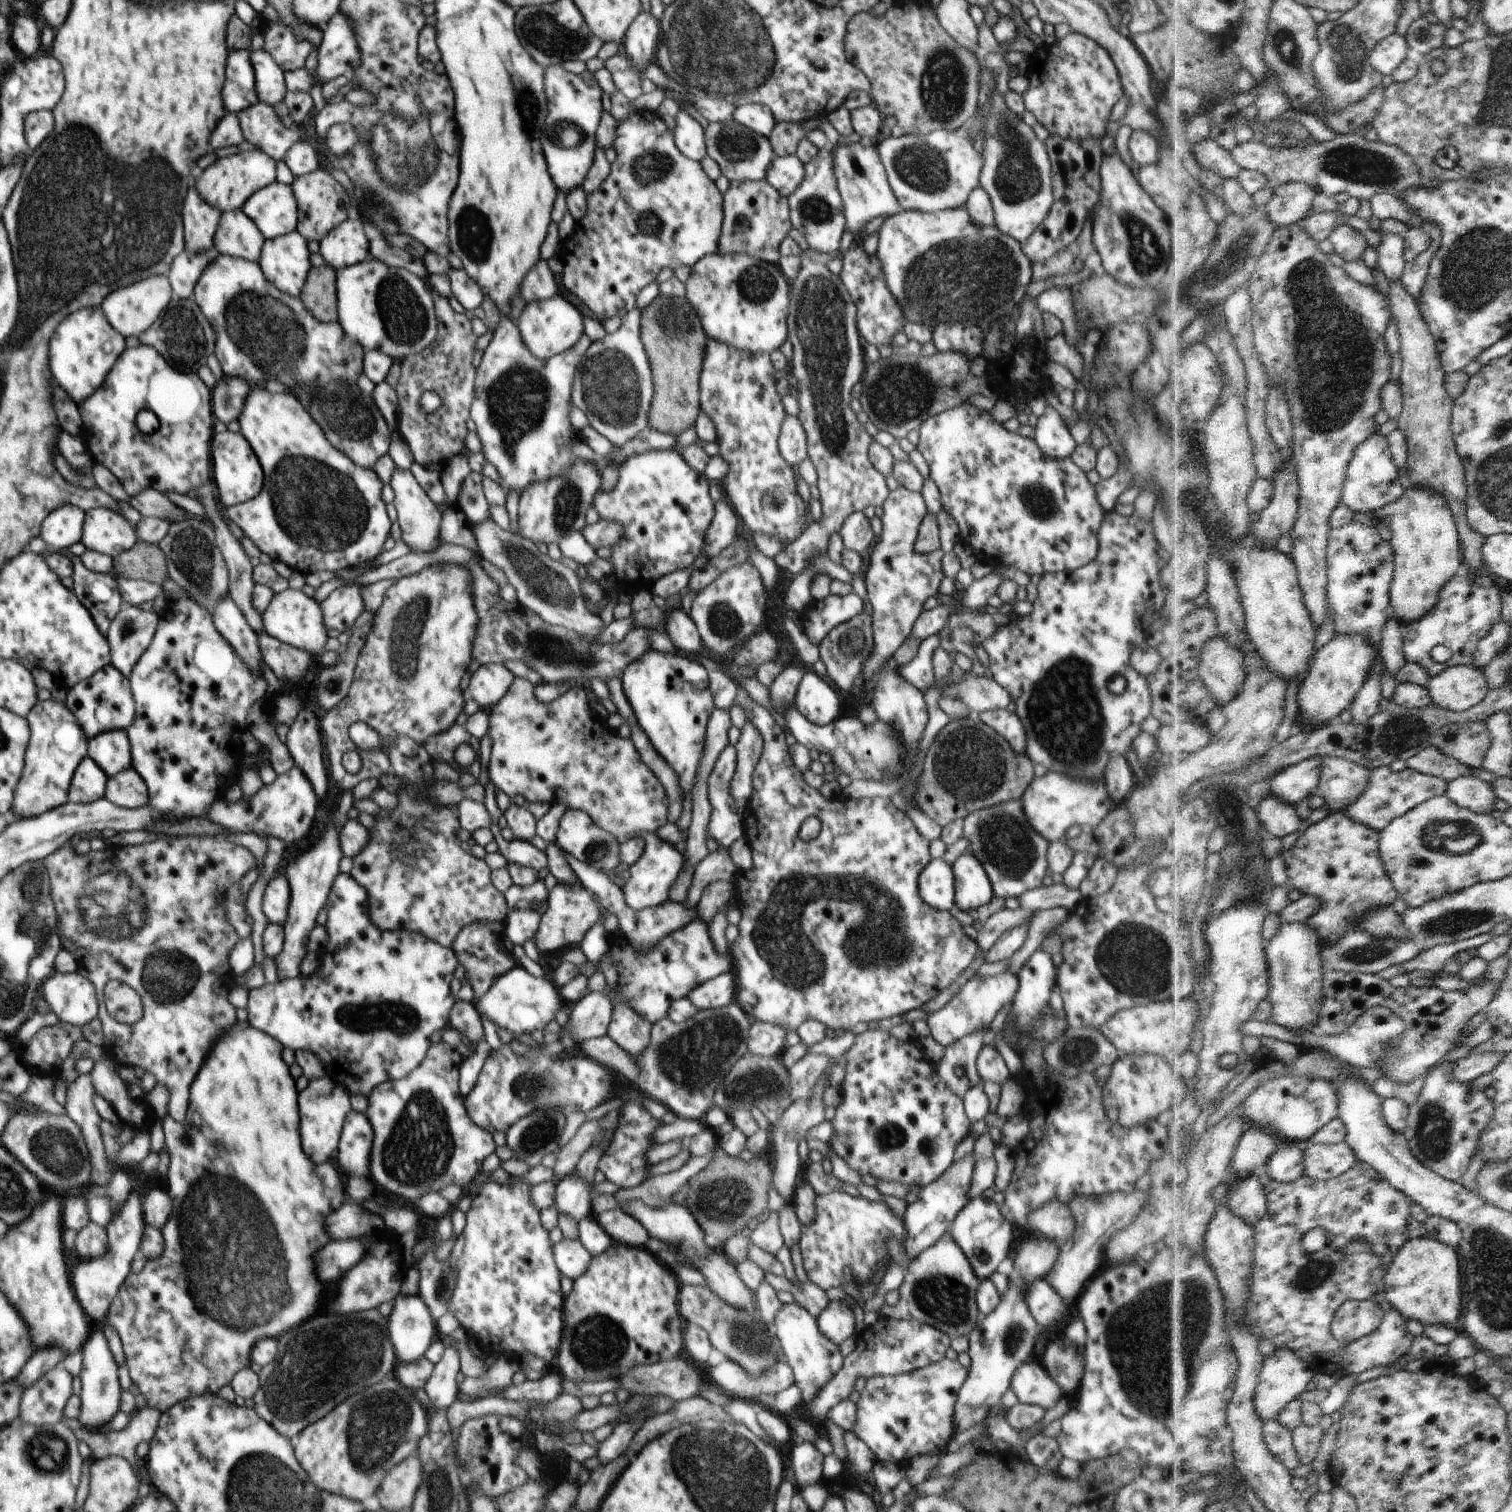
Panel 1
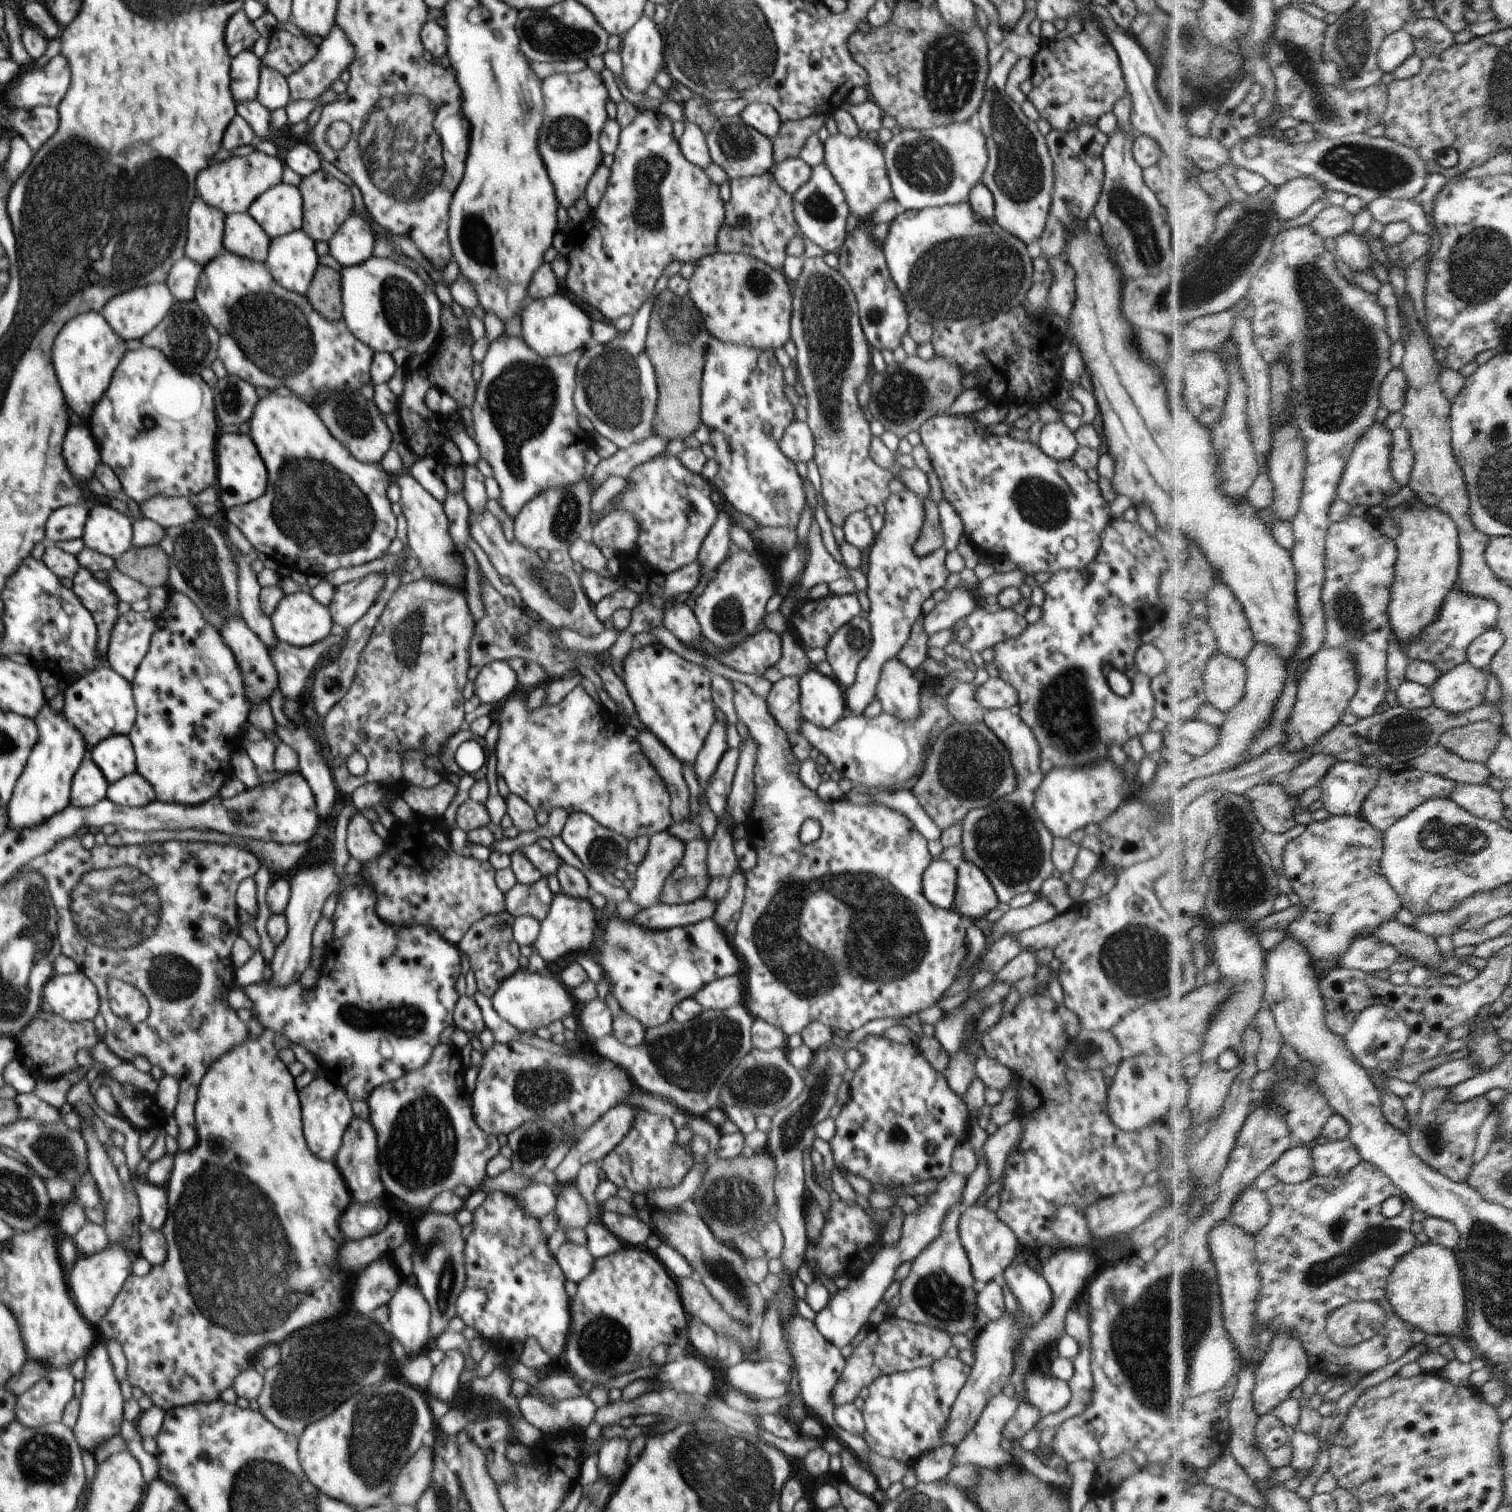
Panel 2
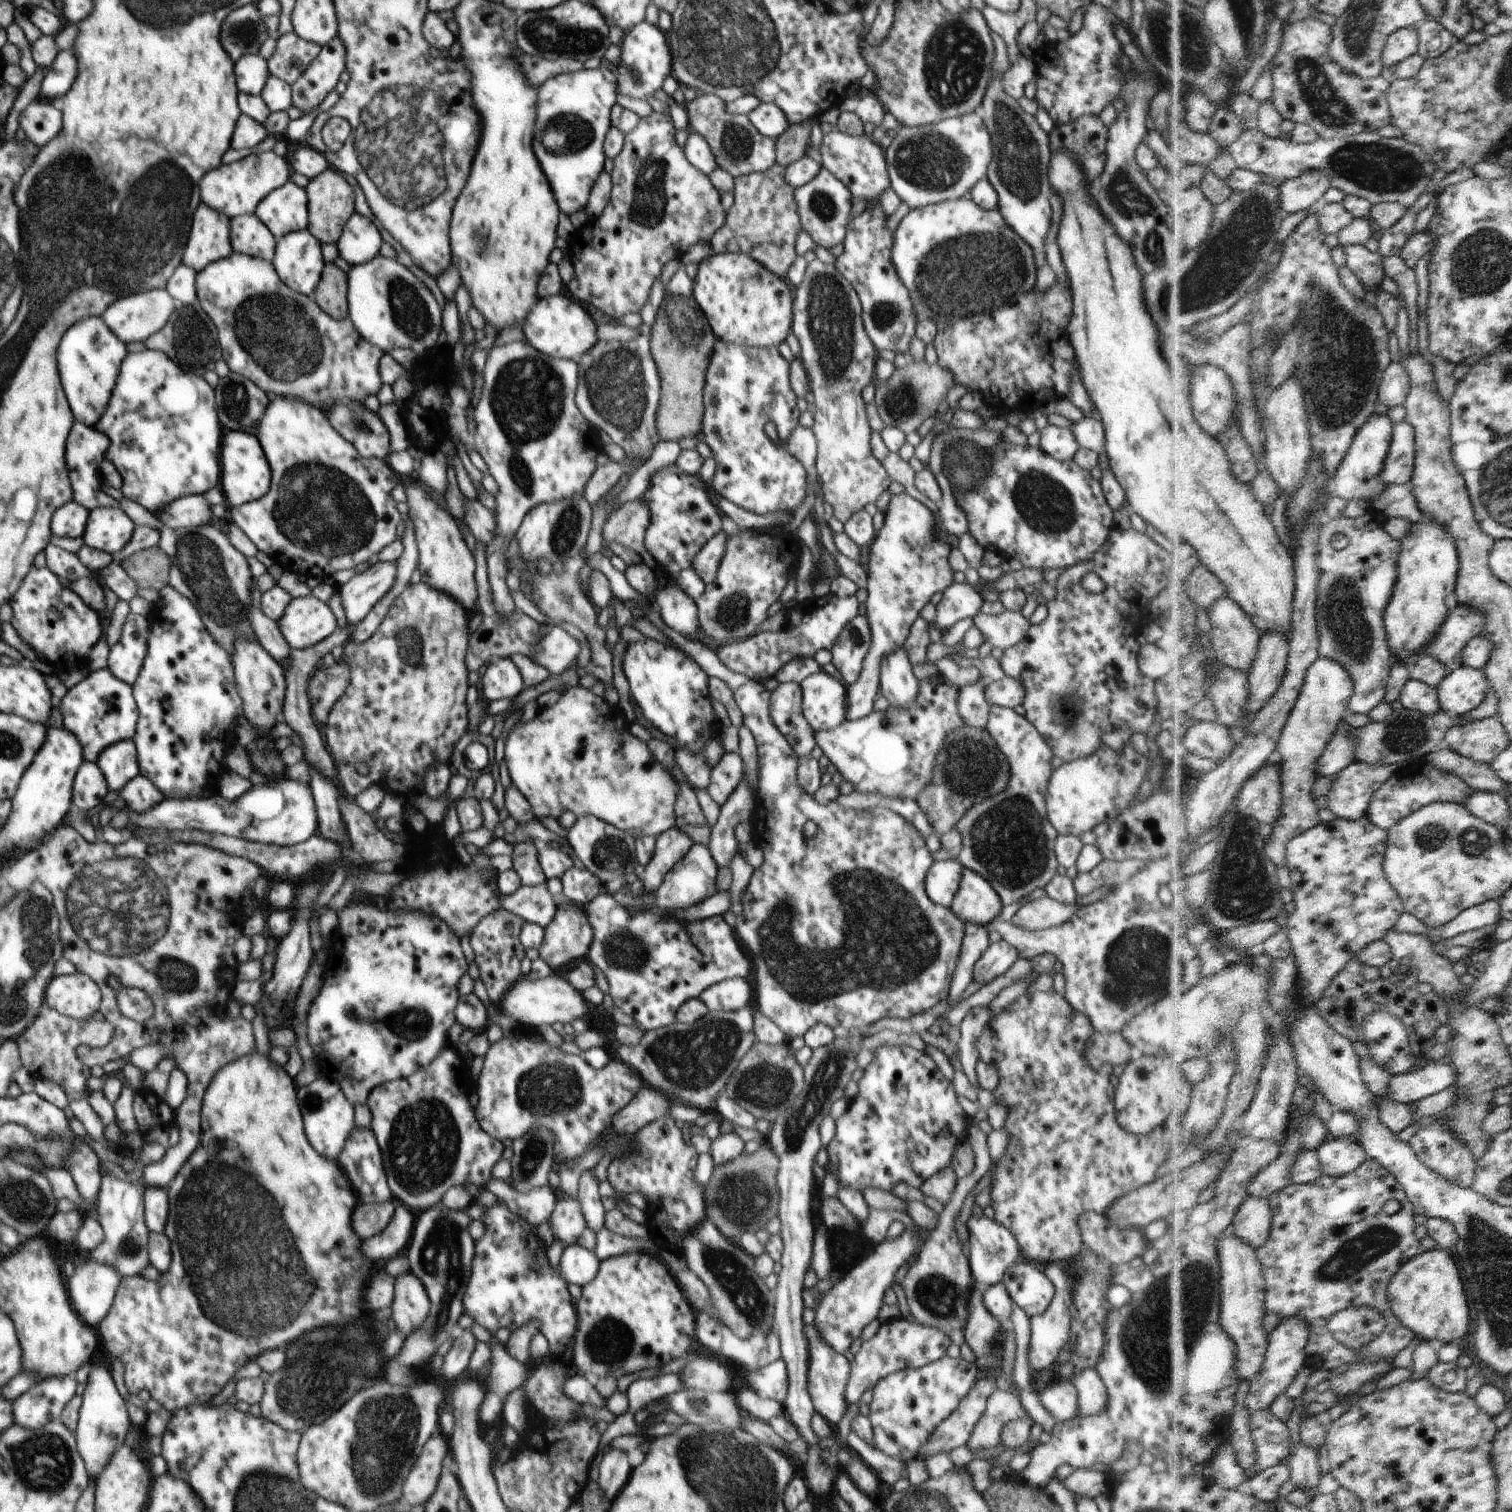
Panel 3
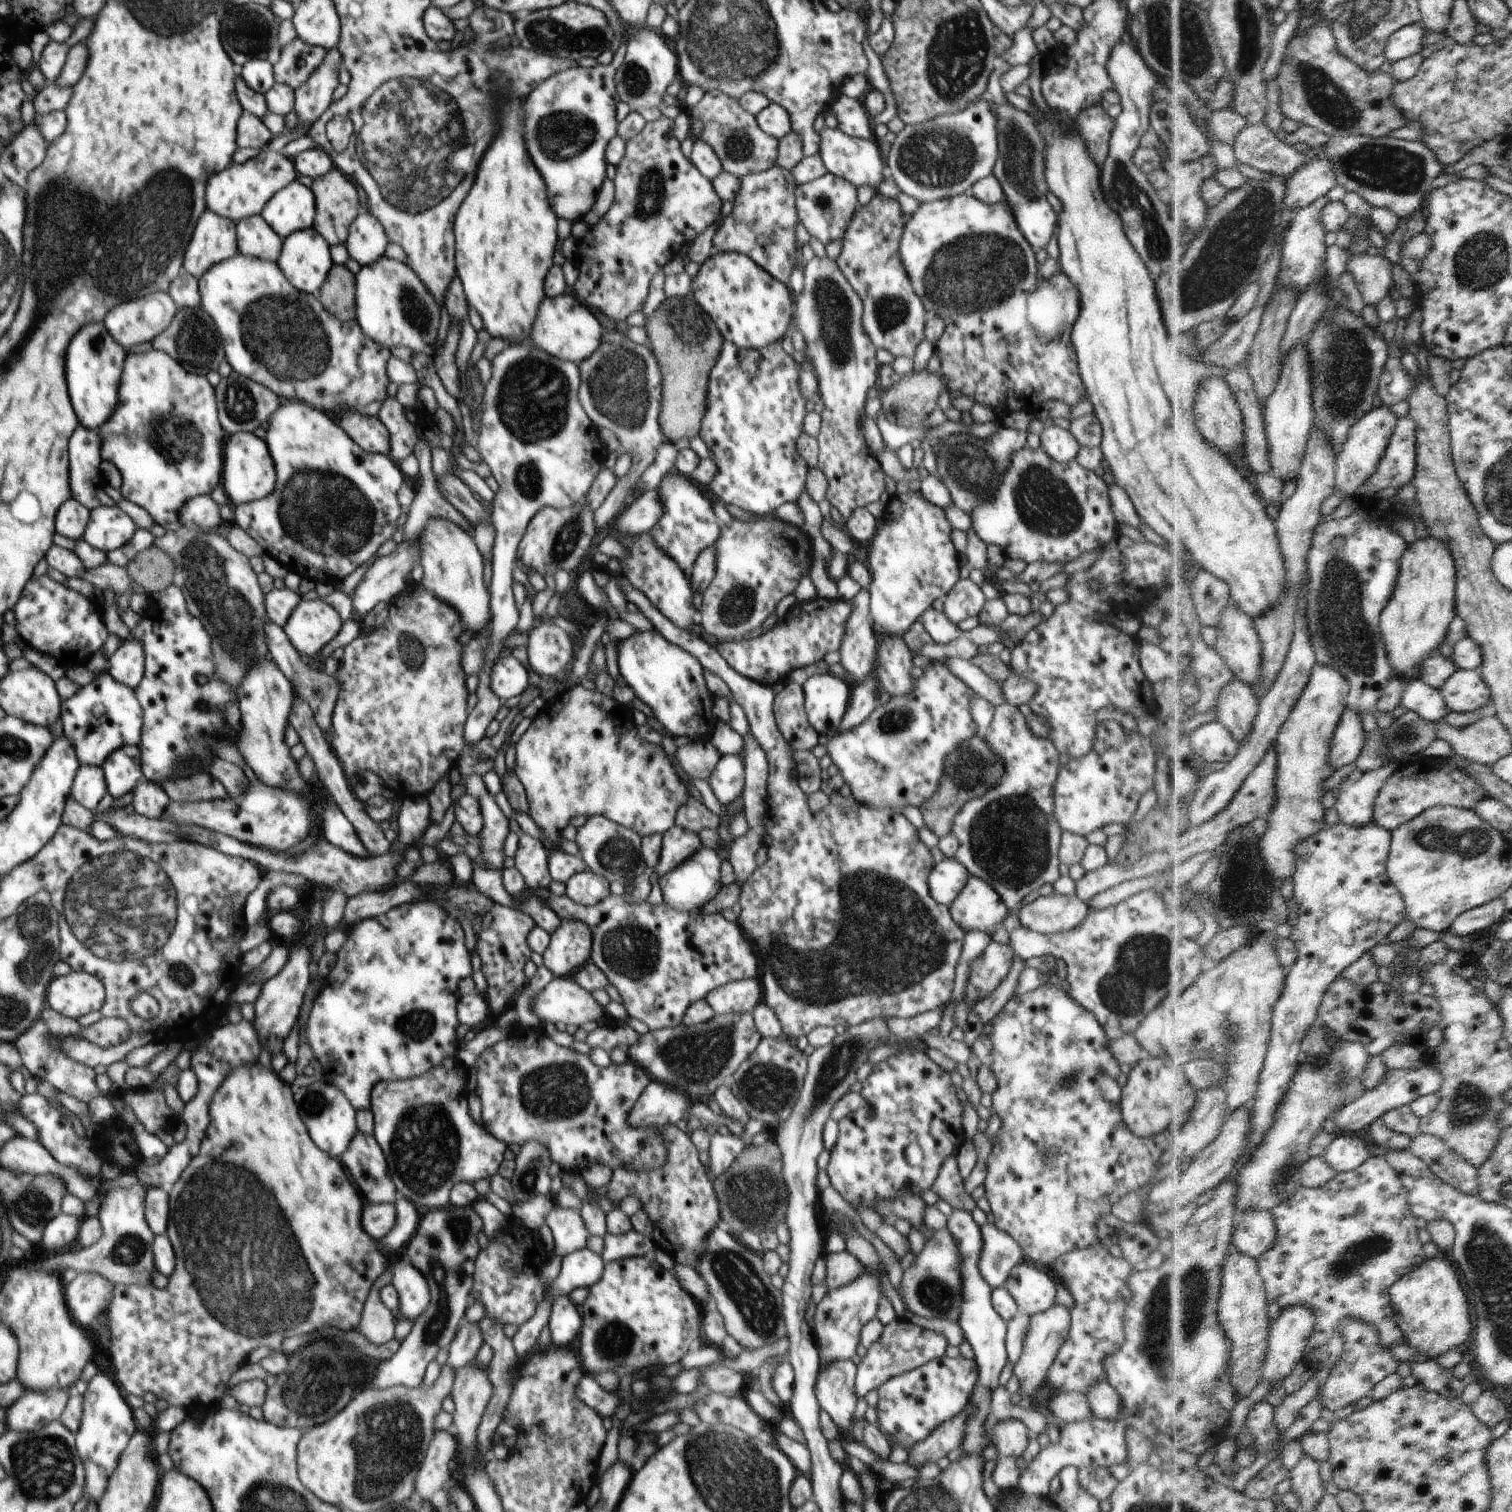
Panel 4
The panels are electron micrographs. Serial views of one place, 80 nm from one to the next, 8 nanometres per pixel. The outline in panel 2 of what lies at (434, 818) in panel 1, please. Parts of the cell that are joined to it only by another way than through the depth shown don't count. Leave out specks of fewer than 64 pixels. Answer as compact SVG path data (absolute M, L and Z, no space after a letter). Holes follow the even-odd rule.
M422 814L414 816L414 826L398 821L393 830L394 838L386 843L386 852L376 860L362 862L360 875L376 896L376 914L382 922L392 926L416 926L422 924L438 932L450 944L458 944L466 930L484 918L501 915L505 911L505 894L495 882L495 869L489 862L481 862L472 856L465 856L452 850L450 830L436 826L434 821Z

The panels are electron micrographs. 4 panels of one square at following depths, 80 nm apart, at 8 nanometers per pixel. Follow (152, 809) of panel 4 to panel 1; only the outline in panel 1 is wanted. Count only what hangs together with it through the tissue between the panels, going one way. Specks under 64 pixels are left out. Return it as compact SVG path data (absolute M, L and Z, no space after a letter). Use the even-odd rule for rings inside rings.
M132 767L107 779L104 798L116 806L131 809L149 804L145 780Z

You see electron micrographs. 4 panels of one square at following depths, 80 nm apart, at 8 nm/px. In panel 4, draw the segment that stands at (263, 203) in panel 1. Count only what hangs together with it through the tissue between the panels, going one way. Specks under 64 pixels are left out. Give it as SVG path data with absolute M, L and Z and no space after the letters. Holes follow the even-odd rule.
M296 180L271 196L260 215L285 239L293 232L314 226L316 213L312 189Z

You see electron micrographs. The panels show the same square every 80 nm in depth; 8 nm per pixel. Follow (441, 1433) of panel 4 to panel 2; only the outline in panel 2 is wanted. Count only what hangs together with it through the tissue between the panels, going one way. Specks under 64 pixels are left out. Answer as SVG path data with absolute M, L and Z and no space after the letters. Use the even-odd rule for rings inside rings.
M422 1446L410 1460L402 1466L398 1472L398 1478L394 1478L394 1486L390 1490L392 1504L396 1506L416 1507L418 1498L430 1487L432 1478L432 1448Z

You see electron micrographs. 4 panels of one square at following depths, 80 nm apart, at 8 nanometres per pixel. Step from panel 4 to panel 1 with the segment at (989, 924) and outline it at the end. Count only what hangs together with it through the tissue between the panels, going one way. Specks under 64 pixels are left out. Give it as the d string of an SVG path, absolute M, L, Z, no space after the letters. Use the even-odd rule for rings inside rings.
M970 852L951 865L955 878L955 904L963 911L973 911L988 904L995 896L991 882L980 861Z

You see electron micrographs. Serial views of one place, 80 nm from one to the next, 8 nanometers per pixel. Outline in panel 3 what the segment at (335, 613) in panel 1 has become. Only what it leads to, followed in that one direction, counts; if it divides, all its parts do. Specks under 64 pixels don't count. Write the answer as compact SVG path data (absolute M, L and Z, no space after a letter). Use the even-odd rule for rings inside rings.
M372 561L371 568L337 587L347 626L359 624L396 580L396 561Z

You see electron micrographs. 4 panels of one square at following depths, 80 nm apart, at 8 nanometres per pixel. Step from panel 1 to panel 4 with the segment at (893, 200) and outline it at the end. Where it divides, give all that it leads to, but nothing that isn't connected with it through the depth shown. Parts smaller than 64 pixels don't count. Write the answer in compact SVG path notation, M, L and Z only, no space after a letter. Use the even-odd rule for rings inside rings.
M825 126L819 135L819 155L830 173L851 182L856 188L860 188L862 185L878 188L887 175L887 168L876 140L848 136L838 127Z

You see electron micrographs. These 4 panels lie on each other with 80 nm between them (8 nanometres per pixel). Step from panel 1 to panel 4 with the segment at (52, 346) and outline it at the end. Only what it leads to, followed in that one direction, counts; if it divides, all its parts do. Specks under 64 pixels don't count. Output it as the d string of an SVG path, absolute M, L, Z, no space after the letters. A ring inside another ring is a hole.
M104 322L87 324L72 338L66 352L66 382L72 406L80 424L98 431L106 424L118 404L118 389L127 352L108 332Z

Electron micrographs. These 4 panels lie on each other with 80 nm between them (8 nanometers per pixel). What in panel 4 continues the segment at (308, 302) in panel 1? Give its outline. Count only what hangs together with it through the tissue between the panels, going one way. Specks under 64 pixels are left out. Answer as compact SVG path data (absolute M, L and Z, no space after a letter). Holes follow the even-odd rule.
M332 265L319 292L324 308L342 322L355 320L355 274L346 265Z

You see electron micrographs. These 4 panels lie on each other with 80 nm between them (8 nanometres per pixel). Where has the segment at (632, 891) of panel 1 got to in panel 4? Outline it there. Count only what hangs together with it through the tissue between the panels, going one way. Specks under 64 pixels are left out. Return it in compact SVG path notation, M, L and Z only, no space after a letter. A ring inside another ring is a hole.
M675 824L663 834L661 857L654 872L657 872L660 878L667 876L699 848L702 848L702 845L698 833Z

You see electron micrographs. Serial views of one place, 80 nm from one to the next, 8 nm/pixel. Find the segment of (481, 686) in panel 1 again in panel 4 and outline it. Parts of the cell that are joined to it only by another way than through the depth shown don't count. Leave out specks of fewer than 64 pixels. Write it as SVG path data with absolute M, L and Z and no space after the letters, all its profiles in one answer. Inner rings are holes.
M512 653L498 658L491 668L491 690L502 702L520 696L530 687L529 670Z

